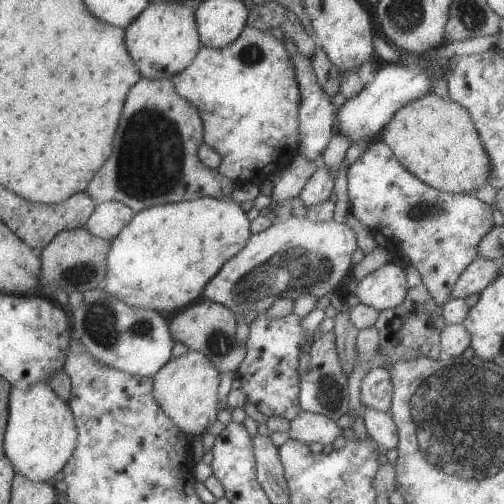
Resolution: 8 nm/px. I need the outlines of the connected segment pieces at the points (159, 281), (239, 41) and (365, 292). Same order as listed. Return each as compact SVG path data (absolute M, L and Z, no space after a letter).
M200 197L193 201L182 201L179 203L166 203L165 205L156 205L140 212L135 213L134 218L113 238L111 241L110 252L107 256L107 271L106 280L107 283L103 286L102 290L112 298L125 302L128 306L138 307L139 309L146 308L147 311L156 311L162 313L168 318L170 314L180 311L180 308L188 306L192 300L202 297L204 287L210 279L218 274L218 271L224 263L232 258L235 254L238 254L239 250L242 250L243 246L246 246L251 232L251 221L246 215L247 211L234 200L223 201L212 197Z
M246 25L241 35L232 44L221 49L200 47L196 58L171 81L178 94L191 102L203 120L204 143L222 157L217 168L220 173L237 184L261 182L271 174L290 164L299 150L299 106L301 90L295 75L295 64L284 44L272 35Z
M395 260L377 268L362 280L359 280L352 294L355 294L362 304L377 308L381 311L382 309L391 309L398 306L405 299L408 289L404 267Z

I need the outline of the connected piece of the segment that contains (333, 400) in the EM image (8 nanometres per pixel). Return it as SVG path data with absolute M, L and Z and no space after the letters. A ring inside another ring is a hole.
M330 330L324 334L318 334L312 342L309 350L311 360L310 372L300 378L299 403L302 409L310 413L318 413L332 420L338 420L343 414L351 412L349 405L348 375L341 365L335 332Z

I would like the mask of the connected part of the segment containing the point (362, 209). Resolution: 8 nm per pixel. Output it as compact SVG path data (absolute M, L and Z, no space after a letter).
M380 137L369 143L362 156L348 170L347 189L350 212L369 228L380 246L394 254L395 259L407 260L419 270L422 283L429 290L432 300L441 307L451 299L454 285L462 272L478 258L481 238L495 227L492 219L495 206L478 200L472 193L452 194L427 185L402 166L392 149Z

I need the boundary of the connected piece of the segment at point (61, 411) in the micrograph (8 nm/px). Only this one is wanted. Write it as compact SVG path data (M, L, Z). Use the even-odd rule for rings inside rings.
M44 381L30 384L29 389L21 389L12 386L9 394L9 409L7 415L7 427L3 440L3 447L6 456L12 463L17 473L24 475L32 482L51 482L54 483L54 476L63 470L64 465L72 456L77 445L77 426L73 411L67 402L64 402L50 385Z

